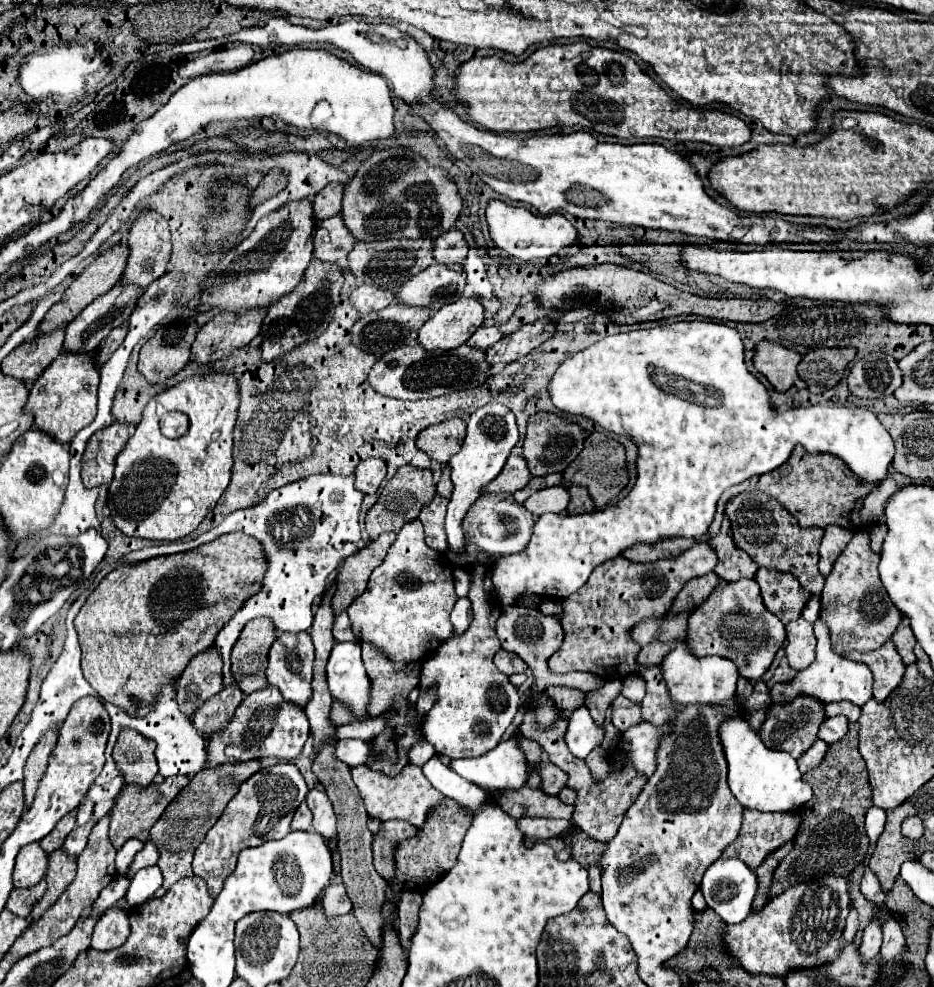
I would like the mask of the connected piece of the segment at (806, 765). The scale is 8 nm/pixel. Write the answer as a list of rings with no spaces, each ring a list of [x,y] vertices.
[[[817,740],[797,762],[799,762],[799,770],[803,772],[803,774],[807,774],[809,770],[813,770],[815,766],[819,766],[821,764],[821,760],[825,758],[825,754],[827,754],[827,748],[829,748],[829,744],[827,742],[823,742],[823,740]]]

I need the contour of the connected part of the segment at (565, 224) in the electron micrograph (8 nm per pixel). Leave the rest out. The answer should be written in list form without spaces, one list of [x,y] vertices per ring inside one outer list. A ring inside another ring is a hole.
[[[489,200],[485,220],[489,224],[489,234],[495,246],[515,258],[521,258],[523,262],[533,262],[533,258],[549,258],[561,248],[577,242],[577,230],[563,214],[537,216],[523,206],[511,206],[501,200]]]

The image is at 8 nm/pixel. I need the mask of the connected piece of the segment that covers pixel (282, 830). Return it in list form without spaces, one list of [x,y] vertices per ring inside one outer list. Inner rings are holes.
[[[279,762],[275,766],[261,768],[249,780],[241,784],[241,790],[231,798],[215,826],[207,832],[205,840],[195,850],[193,874],[207,882],[209,894],[219,896],[223,878],[231,874],[237,856],[247,846],[257,846],[267,840],[283,838],[289,834],[289,824],[295,810],[305,800],[305,780],[299,768],[291,762]]]

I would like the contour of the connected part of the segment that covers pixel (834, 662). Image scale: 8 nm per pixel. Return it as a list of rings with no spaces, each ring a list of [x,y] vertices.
[[[821,620],[815,622],[815,636],[817,636],[817,658],[813,666],[801,670],[791,682],[773,684],[771,688],[771,702],[785,702],[793,700],[797,694],[809,694],[813,698],[821,698],[823,702],[841,702],[849,700],[853,704],[863,706],[867,700],[871,700],[871,686],[873,686],[873,672],[863,662],[853,662],[847,658],[841,658],[833,654],[829,648],[829,630],[825,630],[825,624]]]

